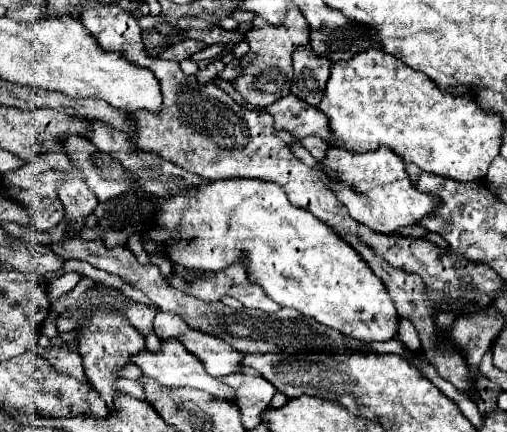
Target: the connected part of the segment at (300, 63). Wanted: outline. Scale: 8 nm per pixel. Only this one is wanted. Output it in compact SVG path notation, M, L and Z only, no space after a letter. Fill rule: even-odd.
M307 45L299 47L299 51L293 53L293 69L295 75L293 75L291 93L303 99L305 103L317 107L325 93L325 85L331 73L331 61L317 57Z

